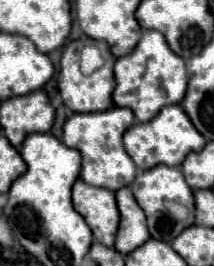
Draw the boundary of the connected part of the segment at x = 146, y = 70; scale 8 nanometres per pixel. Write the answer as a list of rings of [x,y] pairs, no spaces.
[[[145,31],[135,49],[115,61],[115,89],[113,103],[117,107],[129,107],[137,121],[149,121],[165,105],[181,103],[187,91],[187,71],[181,57],[177,57],[165,37],[159,31]]]

